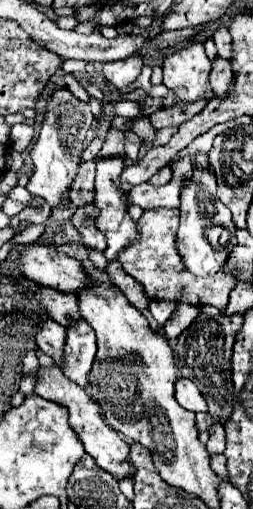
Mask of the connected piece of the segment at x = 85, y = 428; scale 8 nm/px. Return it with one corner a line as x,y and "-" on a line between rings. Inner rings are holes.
56,365
38,367
38,371
36,371
34,377
36,377
36,387
34,387
36,395
40,395
40,397
44,397
44,399
50,399
50,401
56,401
56,403
68,407
68,411
70,411
70,425
72,425
72,429
80,435
86,453
88,453
90,457
94,457
96,465
98,465
100,469
104,469
106,473
110,473
110,475
112,475
114,479
118,479
118,481
122,481
122,479
126,479
126,477
134,477
136,469
134,469
132,463
128,461
128,451
130,451
128,443
126,443
112,427
108,427
108,423
100,417
98,405
88,397
88,393
84,391
84,387
72,383
72,381
60,371
60,367
56,367

